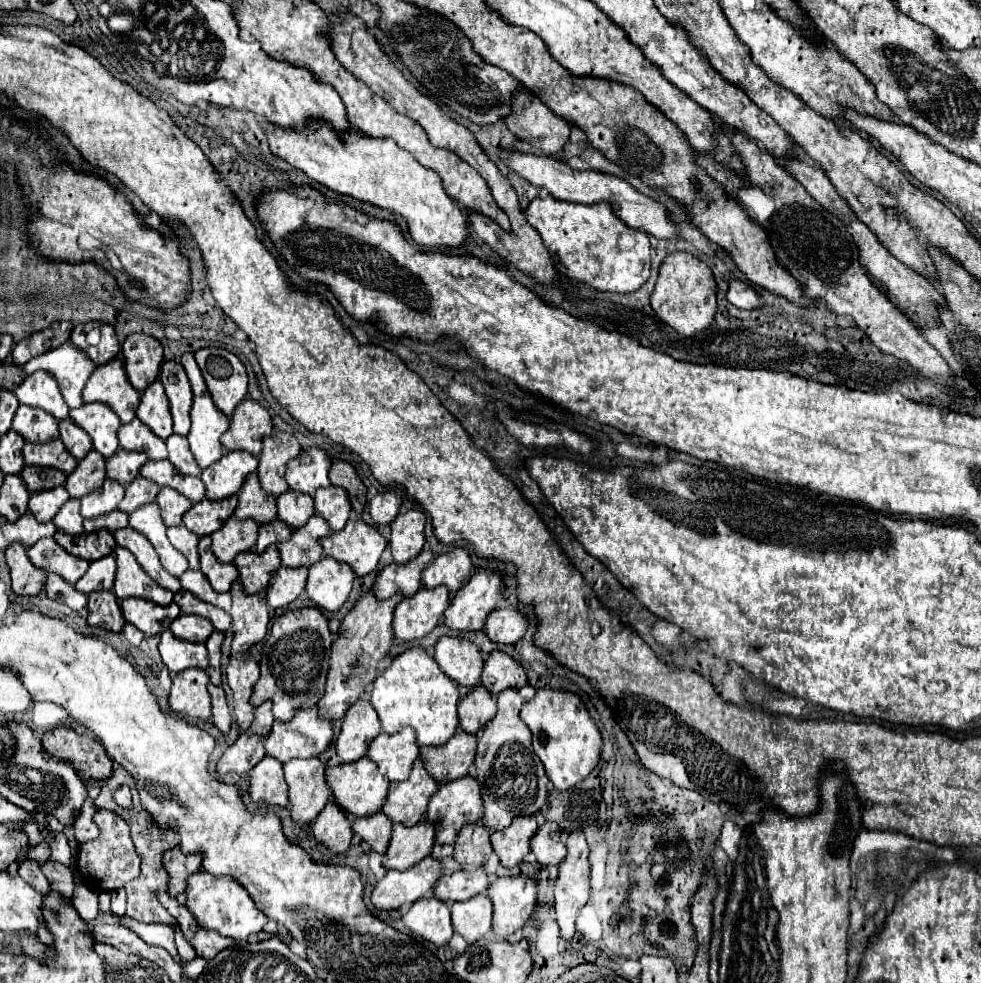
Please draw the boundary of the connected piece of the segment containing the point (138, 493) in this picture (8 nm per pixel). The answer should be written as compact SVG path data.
M139 475L135 481L131 481L127 485L127 491L125 491L123 501L119 503L119 509L125 513L133 513L137 507L141 507L145 503L153 503L157 493L159 493L159 485L147 481Z

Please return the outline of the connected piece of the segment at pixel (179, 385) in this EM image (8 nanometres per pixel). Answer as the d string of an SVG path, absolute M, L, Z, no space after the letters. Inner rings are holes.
M165 361L161 365L159 379L169 397L171 415L173 415L173 433L187 435L189 433L189 411L191 411L191 385L187 383L187 375L179 361Z

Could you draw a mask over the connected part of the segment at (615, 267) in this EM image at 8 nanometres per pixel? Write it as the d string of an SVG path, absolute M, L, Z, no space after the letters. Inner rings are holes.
M543 195L535 197L523 213L573 281L587 283L599 291L631 293L649 279L649 237L619 221L609 203L579 205Z

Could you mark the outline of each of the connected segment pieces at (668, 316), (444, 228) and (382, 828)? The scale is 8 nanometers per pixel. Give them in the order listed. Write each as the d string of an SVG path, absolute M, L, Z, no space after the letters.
M675 251L669 253L659 267L659 277L651 293L651 307L661 321L671 325L683 337L691 337L705 331L713 323L713 315L717 307L715 293L717 293L717 285L711 269L695 255Z
M311 121L311 127L307 127L307 131L301 131L301 133L287 129L287 127L273 125L273 123L263 123L263 129L267 133L269 147L271 147L273 155L285 159L293 167L301 169L309 179L315 179L317 183L321 183L341 195L349 195L363 203L371 203L379 209L387 209L391 213L401 215L407 221L411 239L419 247L425 247L425 249L433 249L433 247L441 247L441 245L461 247L469 239L471 229L467 223L467 215L457 207L457 203L447 195L447 191L443 191L443 181L439 179L439 175L435 175L435 171L431 171L427 167L421 167L407 151L397 147L393 139L373 139L373 137L359 135L359 133L339 135L331 127L327 127L325 123L319 123L319 121Z
M383 813L363 817L353 823L353 833L357 833L363 841L367 841L371 845L371 849L377 853L387 853L387 843L391 841L391 831L393 831L393 823Z

